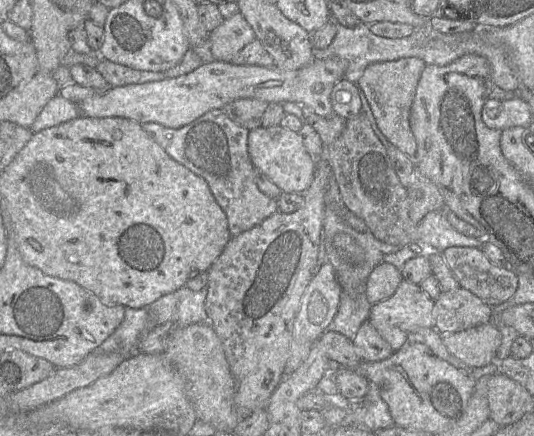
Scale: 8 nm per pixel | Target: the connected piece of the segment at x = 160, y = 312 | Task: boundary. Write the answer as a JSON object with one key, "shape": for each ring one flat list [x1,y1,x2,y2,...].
{"shape":[[183,286,174,292,164,295,147,308,130,308,125,307,124,318,116,330,93,352,119,352,126,356,135,354,139,339,146,333,146,328,149,331,155,326,165,323,173,323,175,325,188,325,192,323,207,323,207,315,204,308,204,303,207,295,207,289,202,288,200,291,191,291]]}

